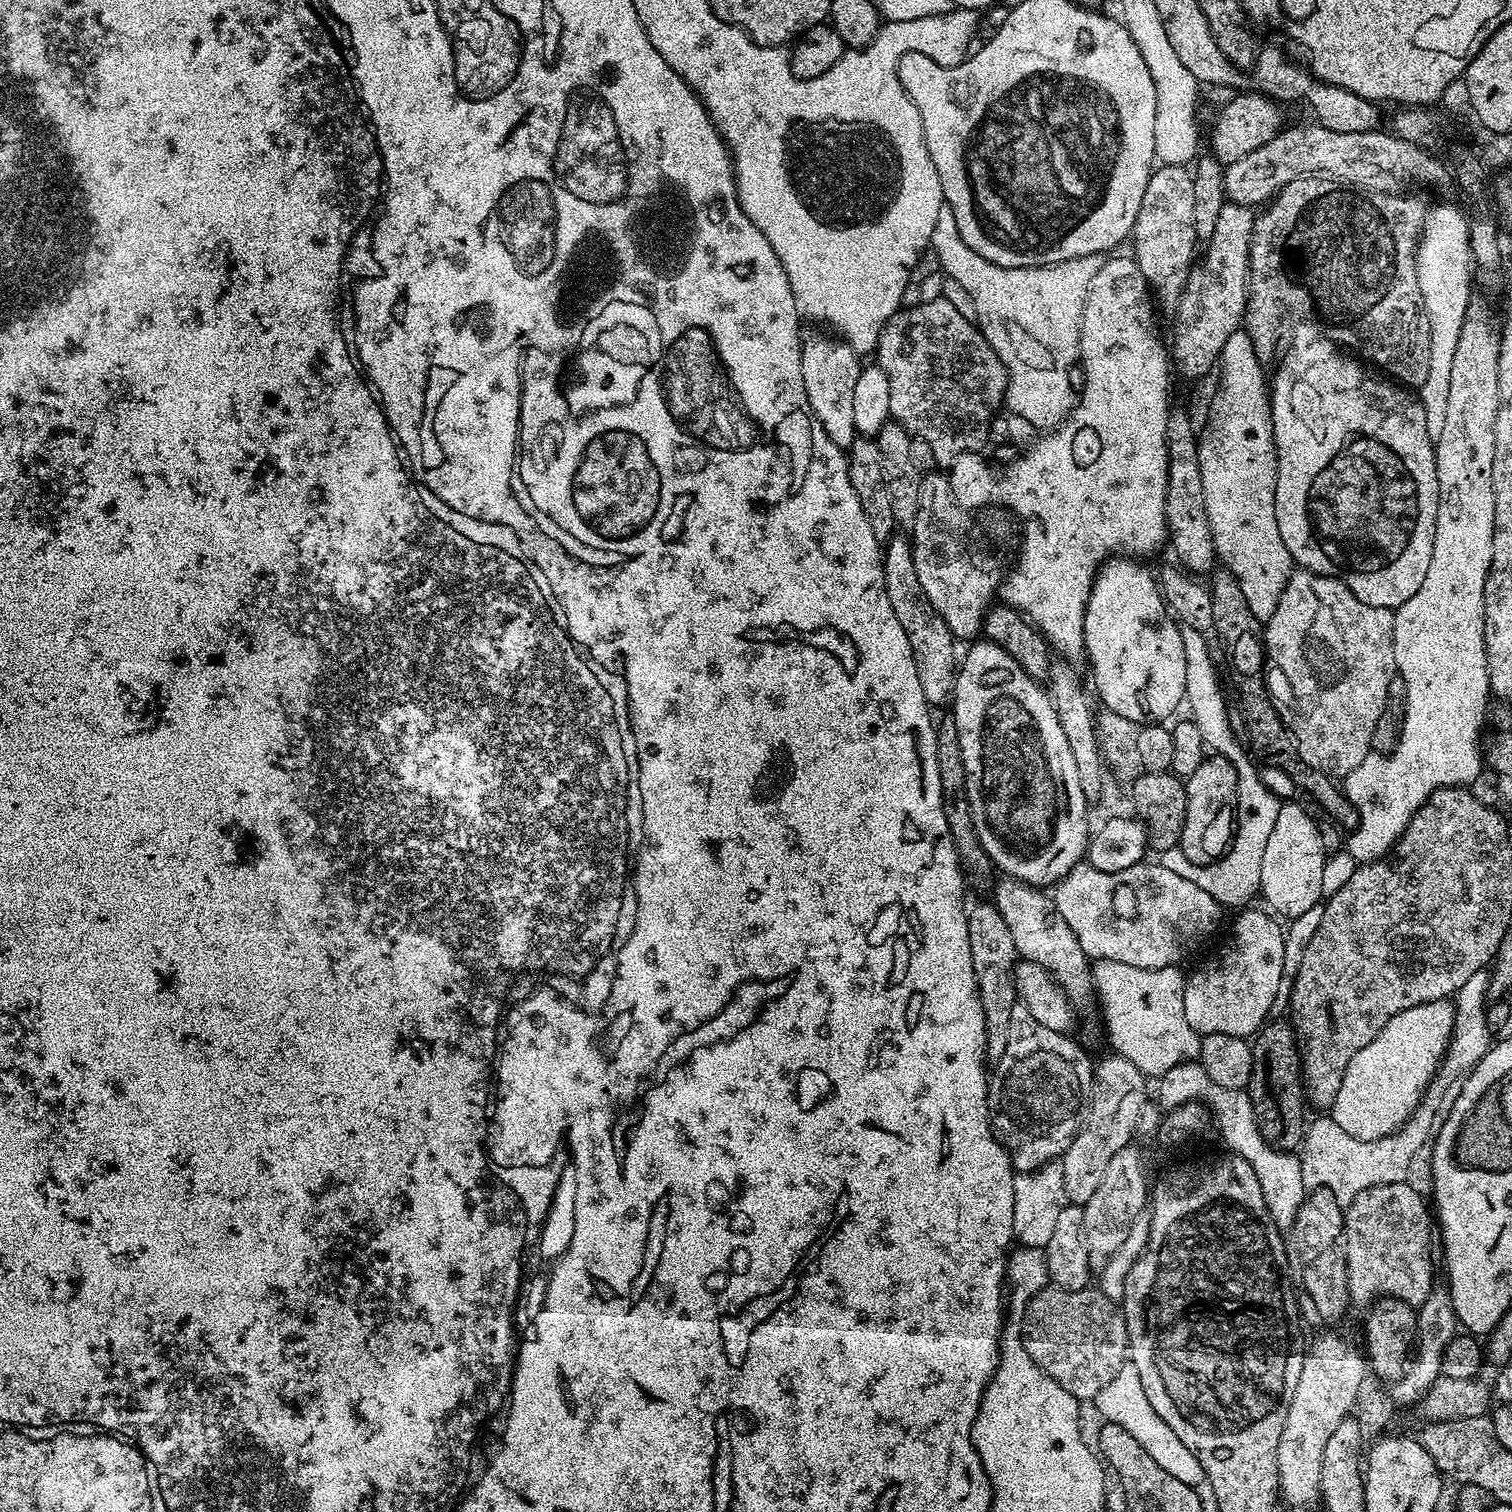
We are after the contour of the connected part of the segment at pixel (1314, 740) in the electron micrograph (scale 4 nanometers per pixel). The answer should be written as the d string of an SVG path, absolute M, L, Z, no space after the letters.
M1307 570L1293 571L1292 577L1286 582L1286 590L1282 590L1282 598L1278 600L1278 610L1263 625L1262 644L1266 649L1266 656L1276 663L1278 671L1284 675L1288 688L1292 691L1292 700L1296 703L1296 712L1300 715L1300 736L1298 732L1298 747L1300 756L1314 770L1324 772L1333 778L1343 778L1350 774L1362 763L1369 752L1373 751L1372 739L1378 722L1382 719L1382 710L1388 701L1390 682L1397 679L1396 663L1394 662L1394 612L1390 608L1379 608L1362 602L1348 589L1342 581L1336 580L1333 576L1319 576L1317 572Z

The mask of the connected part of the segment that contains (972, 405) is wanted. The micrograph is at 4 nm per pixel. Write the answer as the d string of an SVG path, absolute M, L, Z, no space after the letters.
M941 298L914 304L913 308L901 307L888 319L876 344L874 359L890 378L891 419L919 443L921 440L928 444L934 459L951 462L967 452L980 452L983 444L989 443L990 422L1004 404L1008 371L975 323L962 318L950 302Z

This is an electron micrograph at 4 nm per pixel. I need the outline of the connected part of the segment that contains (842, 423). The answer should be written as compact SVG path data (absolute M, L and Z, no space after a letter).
M812 336L801 343L802 382L806 386L806 398L814 418L822 422L822 430L826 430L830 442L846 450L858 439L854 426L854 385L858 383L862 361L858 353L843 340L831 339Z

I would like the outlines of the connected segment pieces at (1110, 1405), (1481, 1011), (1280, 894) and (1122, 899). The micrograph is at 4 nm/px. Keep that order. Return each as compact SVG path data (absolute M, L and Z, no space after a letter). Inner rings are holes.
M1125 1363L1114 1378L1112 1384L1103 1387L1102 1392L1094 1399L1094 1406L1104 1415L1103 1419L1114 1426L1122 1426L1122 1430L1128 1431L1138 1443L1145 1449L1154 1462L1162 1466L1178 1482L1186 1482L1193 1486L1200 1486L1205 1483L1202 1462L1190 1454L1182 1446L1182 1442L1176 1440L1174 1430L1162 1422L1162 1417L1150 1406L1150 1398L1144 1397L1142 1390L1142 1378L1138 1378L1138 1366L1132 1363Z
M1478 970L1459 988L1454 997L1452 1034L1445 1057L1432 1077L1420 1104L1396 1132L1378 1140L1356 1139L1334 1122L1331 1115L1322 1114L1305 1127L1304 1140L1299 1151L1302 1182L1307 1191L1328 1189L1334 1200L1345 1208L1362 1193L1378 1185L1405 1183L1418 1152L1433 1143L1454 1104L1462 1094L1466 1078L1492 1045L1492 1035L1487 1027L1488 990L1491 971Z
M1297 802L1283 803L1273 833L1262 856L1260 894L1277 915L1298 918L1308 913L1325 895L1322 879L1328 851L1313 818ZM1321 898L1321 900L1320 900ZM1320 900L1320 901L1319 901ZM1284 915L1284 916L1283 916Z
M1081 862L1055 885L1058 914L1066 918L1066 924L1074 930L1074 938L1078 938L1078 946L1082 946L1084 953L1093 961L1113 960L1139 968L1170 968L1179 965L1179 960L1187 952L1194 951L1219 926L1222 905L1206 894L1202 886L1194 886L1190 878L1182 878L1174 874L1174 870L1166 870L1163 862L1148 863L1126 866L1126 870L1117 872L1103 872Z

